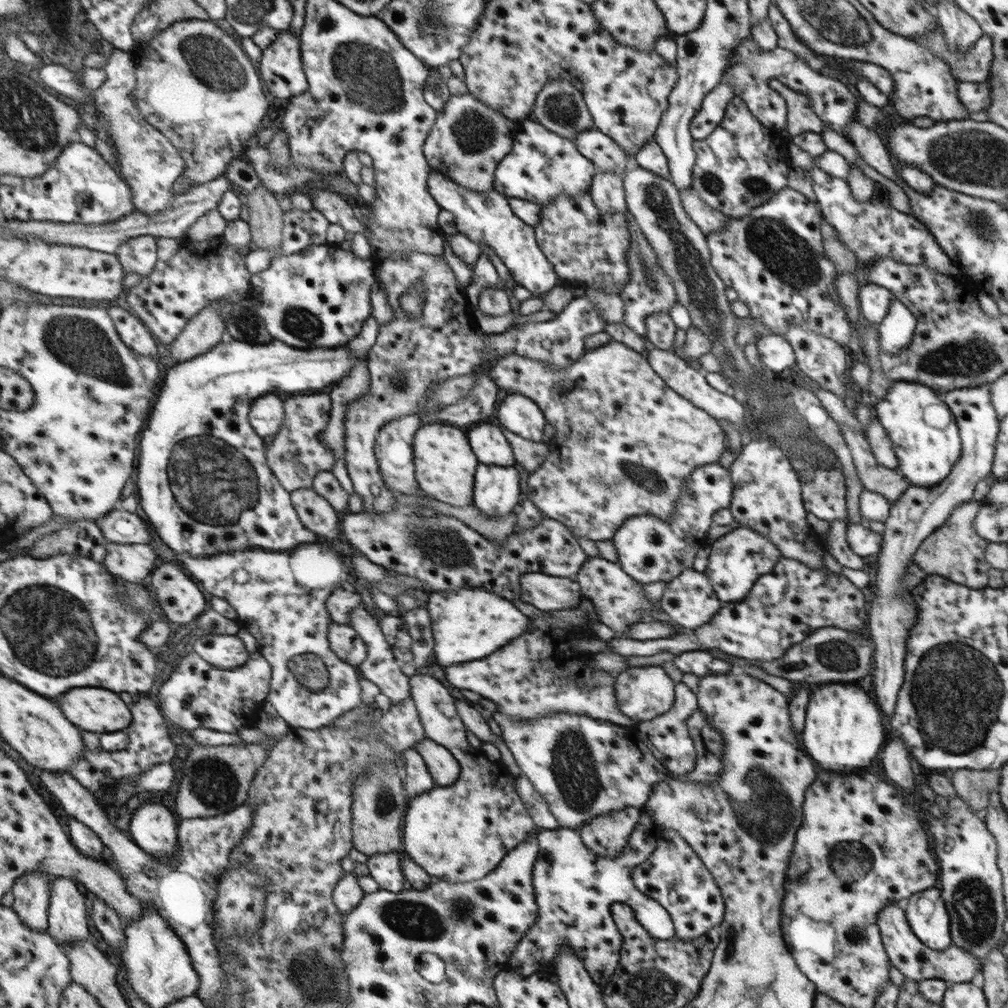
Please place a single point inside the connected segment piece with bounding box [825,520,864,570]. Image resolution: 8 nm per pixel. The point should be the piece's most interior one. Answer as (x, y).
(836, 545)

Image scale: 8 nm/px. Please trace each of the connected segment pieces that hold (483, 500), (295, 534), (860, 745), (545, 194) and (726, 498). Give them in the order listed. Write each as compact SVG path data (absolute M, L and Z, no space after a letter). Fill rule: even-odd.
M479 465L475 474L474 506L490 518L506 516L520 502L516 468Z
M228 338L222 341L216 348L206 354L194 357L188 362L176 364L168 370L167 377L158 399L154 402L153 413L149 419L149 426L143 432L141 438L141 452L139 456L139 466L137 474L138 493L140 504L148 515L148 522L155 527L159 537L176 552L180 554L192 554L194 558L212 557L215 555L230 555L245 550L264 549L276 550L276 553L294 553L300 545L318 542L320 536L309 530L300 517L299 511L293 503L293 494L284 487L283 482L276 476L268 460L266 442L264 436L259 433L251 422L251 410L258 398L266 394L280 394L280 392L290 392L290 394L310 394L313 392L330 391L333 386L348 378L356 368L358 357L350 347L339 347L338 349L312 349L302 350L282 342L274 340L268 344L252 344Z
M832 681L820 683L812 686L810 701L811 704L807 706L806 728L803 729L800 741L804 745L804 750L806 750L813 759L816 759L816 764L820 765L821 768L826 768L826 770L838 770L838 772L842 772L842 774L858 773L856 768L870 766L870 762L872 762L872 760L874 760L874 756L880 752L880 748L882 748L884 740L886 740L886 738L884 738L884 734L886 734L886 732L884 732L885 716L882 716L882 708L873 696L868 696L868 694L866 694L866 688L862 690L860 686L854 686L854 684L832 684Z
M531 117L519 124L519 132L511 153L495 170L495 190L509 198L522 198L536 204L550 204L560 194L582 196L591 188L597 168L585 157L571 139L548 130Z
M719 462L697 469L683 486L681 500L676 504L675 517L663 522L650 514L631 517L619 527L612 539L621 570L642 585L670 582L684 571L693 570L697 553L708 546L707 533L713 514L729 508L734 494L732 475Z

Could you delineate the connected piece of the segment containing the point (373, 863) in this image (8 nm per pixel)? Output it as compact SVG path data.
M403 853L374 854L368 857L369 875L384 890L404 891Z

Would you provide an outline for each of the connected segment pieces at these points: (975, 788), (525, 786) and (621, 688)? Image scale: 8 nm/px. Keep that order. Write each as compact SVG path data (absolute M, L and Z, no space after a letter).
M970 769L955 770L953 782L957 796L964 798L968 806L984 818L984 812L990 800L990 791L1000 786L1000 772Z
M519 776L516 778L515 786L540 830L554 830L559 827L558 819L552 815L548 803L542 798L528 778Z
M661 666L628 667L616 673L615 690L620 710L636 723L667 713L676 702L676 678L668 677Z

